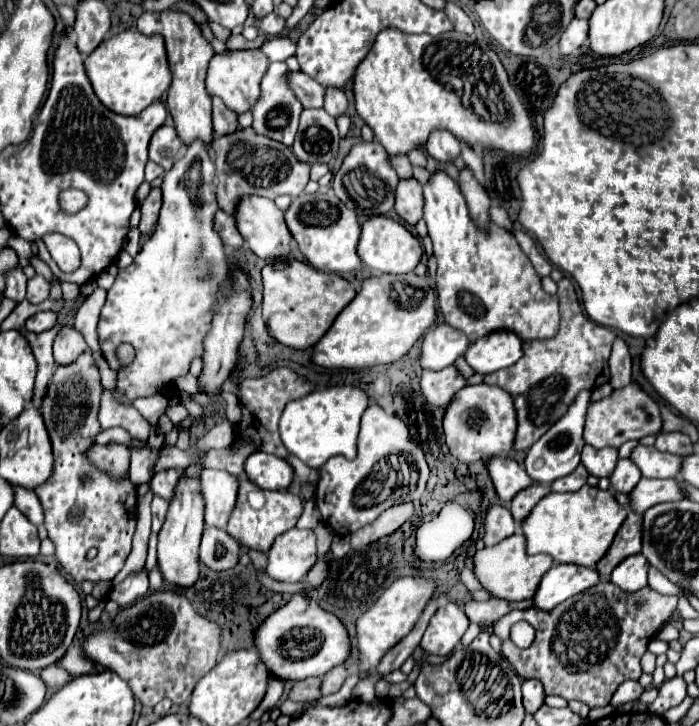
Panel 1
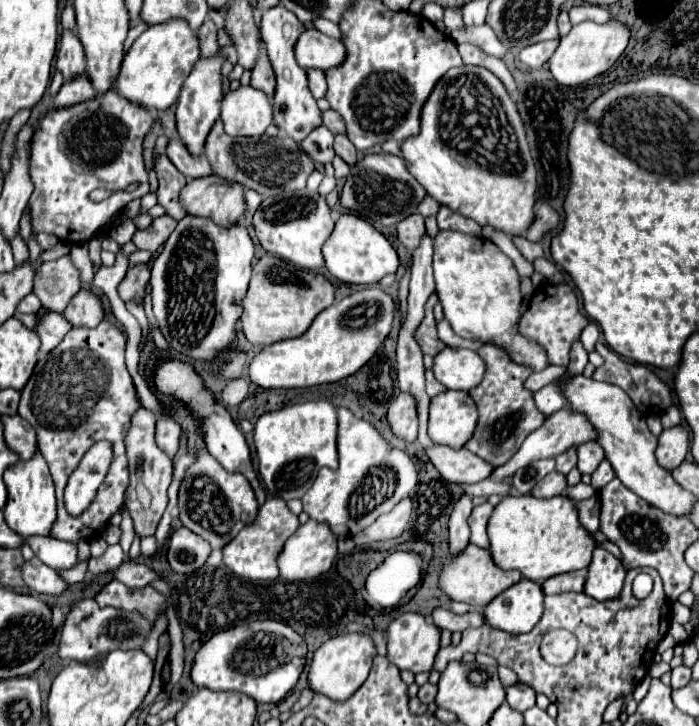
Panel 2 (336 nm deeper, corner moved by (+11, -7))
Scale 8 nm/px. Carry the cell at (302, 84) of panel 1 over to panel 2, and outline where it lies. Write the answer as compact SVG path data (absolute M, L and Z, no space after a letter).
M325 110L325 112L321 112L321 118L323 118L323 124L325 124L333 134L345 132L345 122L341 120L341 116L339 116L335 110Z

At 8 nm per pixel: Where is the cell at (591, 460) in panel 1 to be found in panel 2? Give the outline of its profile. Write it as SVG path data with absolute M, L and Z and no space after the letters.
M589 442L589 444L581 444L577 448L577 468L581 474L591 474L593 470L597 470L597 466L601 464L601 460L605 458L605 452L601 448L599 442Z

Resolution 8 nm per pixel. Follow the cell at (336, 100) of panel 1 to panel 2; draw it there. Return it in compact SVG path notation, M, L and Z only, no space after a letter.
M337 134L337 136L335 136L335 152L337 152L337 156L341 156L347 164L355 164L355 162L357 162L357 150L355 150L353 142L347 138L347 134Z

